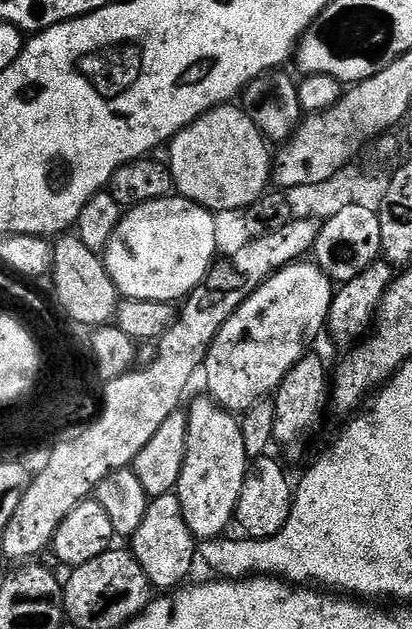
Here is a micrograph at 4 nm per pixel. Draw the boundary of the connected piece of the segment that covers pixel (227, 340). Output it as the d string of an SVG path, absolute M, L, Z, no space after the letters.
M291 263L279 269L277 273L270 274L261 285L253 290L254 294L252 294L234 314L231 312L229 316L227 316L226 322L218 328L218 333L214 337L214 342L210 344L210 348L206 350L206 360L204 362L208 373L208 387L206 392L212 398L214 404L225 409L226 412L235 415L245 415L257 406L254 405L257 401L264 400L266 396L267 400L271 395L277 393L280 383L284 379L284 375L288 375L288 371L292 371L292 367L296 367L296 363L307 352L306 340L326 329L326 317L330 313L330 304L336 292L335 286L332 284L330 278L326 277L324 271L319 269L317 265L313 263L307 263L307 265L302 264L306 263Z

